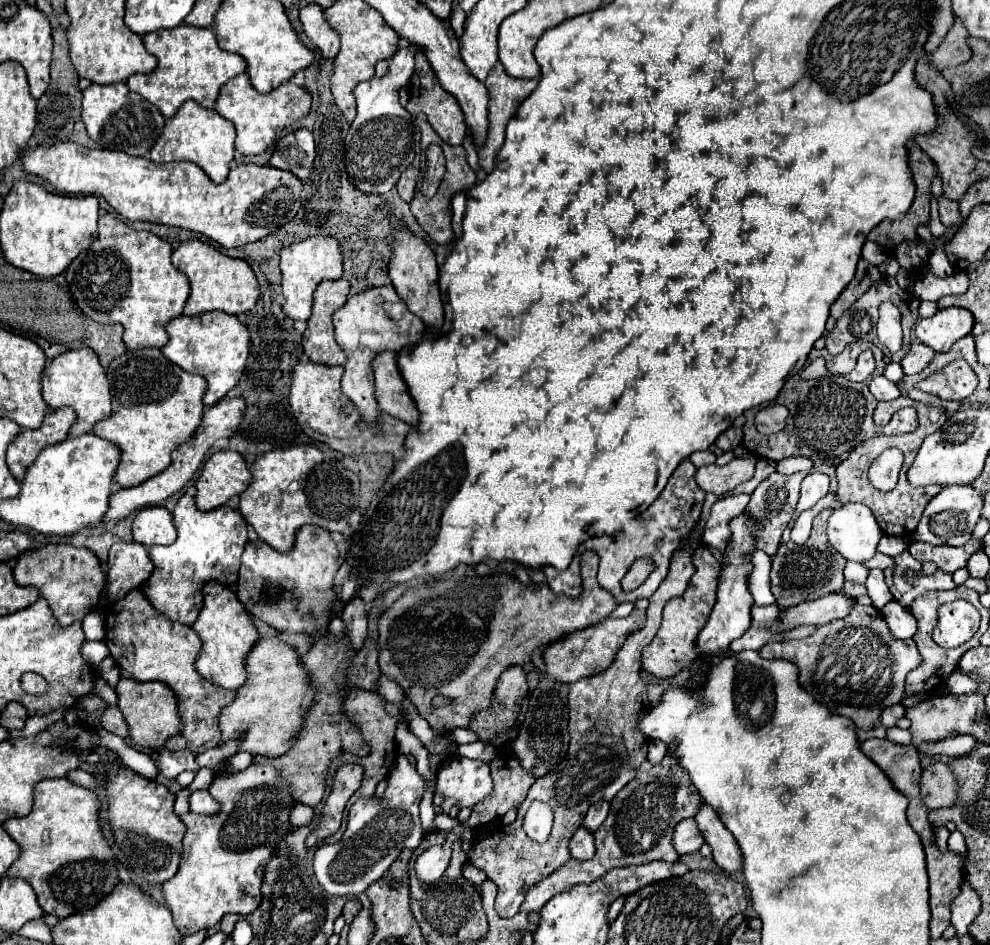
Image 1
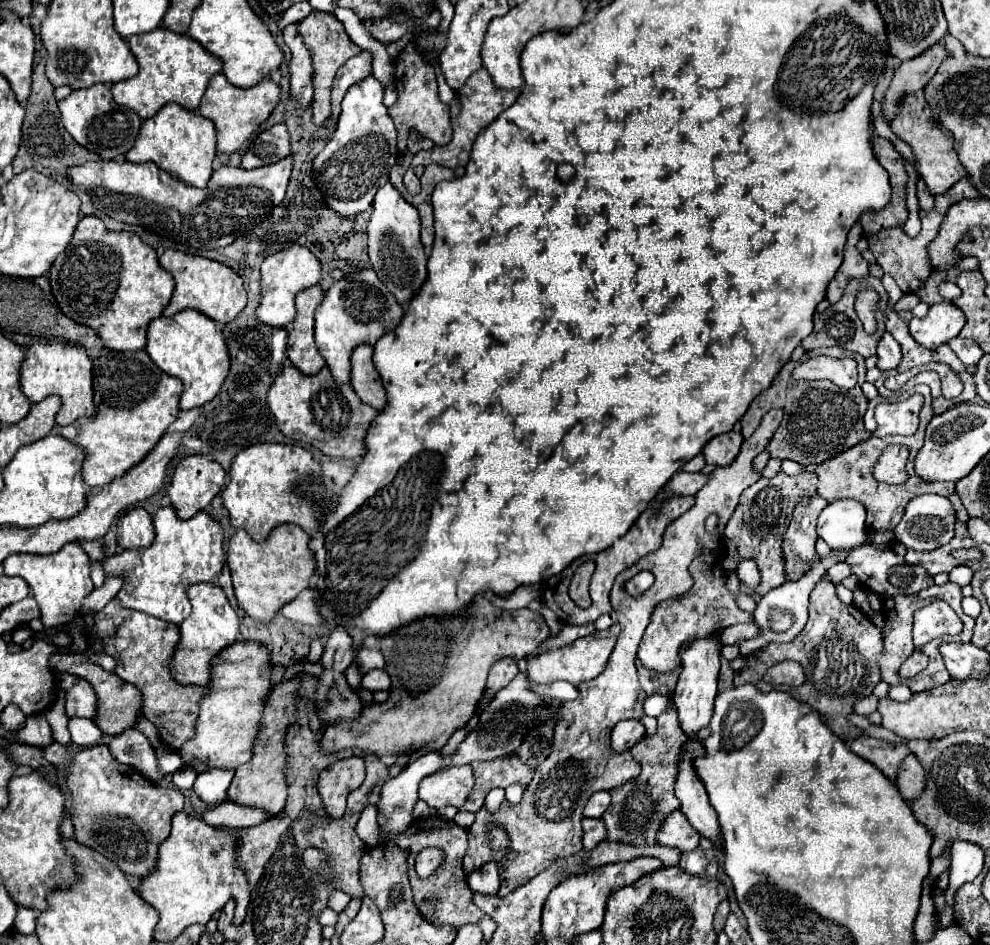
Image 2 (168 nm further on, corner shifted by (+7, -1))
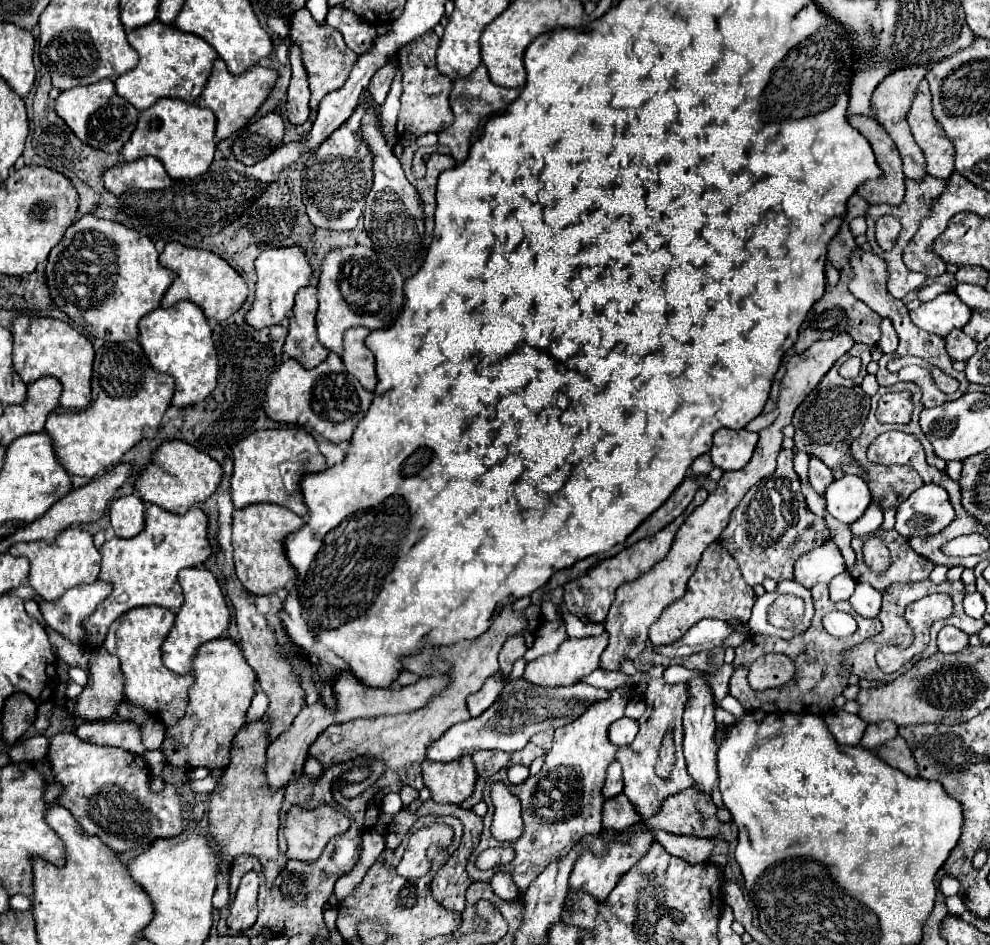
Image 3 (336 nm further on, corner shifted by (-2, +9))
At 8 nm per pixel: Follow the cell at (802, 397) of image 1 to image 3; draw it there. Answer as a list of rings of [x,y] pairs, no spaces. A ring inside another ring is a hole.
[[[856,344],[846,356],[842,356],[832,370],[820,380],[818,388],[798,406],[798,410],[794,412],[794,446],[796,450],[802,450],[806,454],[814,454],[818,456],[828,468],[832,470],[842,470],[846,474],[854,474],[862,476],[863,470],[854,463],[850,456],[850,444],[854,438],[858,438],[858,434],[862,432],[862,426],[866,422],[868,410],[870,410],[870,398],[864,394],[862,390],[862,378],[866,376],[866,364],[870,362],[870,346],[868,344]],[[850,356],[858,356],[862,360],[862,370],[858,374],[858,378],[854,380],[844,380],[838,374],[838,368],[850,358]]]

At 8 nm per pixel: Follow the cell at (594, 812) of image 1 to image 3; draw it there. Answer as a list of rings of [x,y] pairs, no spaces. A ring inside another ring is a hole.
[[[612,762],[606,770],[606,780],[604,780],[604,788],[602,788],[602,794],[604,798],[612,798],[612,796],[618,796],[624,788],[624,780],[622,780],[622,768],[620,768],[620,762]]]

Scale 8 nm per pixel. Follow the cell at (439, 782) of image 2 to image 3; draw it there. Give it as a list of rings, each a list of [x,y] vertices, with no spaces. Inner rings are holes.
[[[462,756],[452,762],[422,762],[424,784],[434,802],[462,804],[476,784],[476,768],[470,756]]]

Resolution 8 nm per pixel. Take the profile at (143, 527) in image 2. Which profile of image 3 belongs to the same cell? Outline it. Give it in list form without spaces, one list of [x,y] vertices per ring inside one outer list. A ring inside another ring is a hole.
[[[134,494],[114,500],[108,514],[118,538],[132,538],[144,528],[144,502]]]

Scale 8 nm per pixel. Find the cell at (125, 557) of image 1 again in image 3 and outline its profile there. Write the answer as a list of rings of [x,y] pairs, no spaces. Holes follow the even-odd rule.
[[[92,582],[92,584],[80,584],[70,590],[66,590],[58,600],[54,602],[40,602],[40,612],[46,620],[46,624],[58,632],[64,632],[64,636],[70,642],[82,644],[84,630],[82,620],[84,616],[90,616],[94,612],[96,604],[100,604],[106,596],[110,596],[112,588],[106,582]]]

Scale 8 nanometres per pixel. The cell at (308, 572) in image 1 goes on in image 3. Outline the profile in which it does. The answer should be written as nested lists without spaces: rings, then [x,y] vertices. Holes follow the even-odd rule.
[[[254,504],[232,512],[232,546],[234,546],[234,570],[242,586],[258,596],[270,594],[276,588],[284,588],[294,580],[294,568],[286,562],[284,536],[302,528],[302,518],[278,504]]]

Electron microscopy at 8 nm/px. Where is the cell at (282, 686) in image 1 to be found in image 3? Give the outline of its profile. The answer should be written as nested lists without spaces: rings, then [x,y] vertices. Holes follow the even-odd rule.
[[[216,638],[216,640],[210,640],[198,648],[198,652],[192,660],[192,676],[194,676],[194,686],[188,690],[186,714],[182,716],[182,720],[178,720],[174,726],[170,726],[166,730],[164,744],[160,746],[160,750],[164,750],[166,762],[172,766],[182,766],[188,770],[200,768],[200,766],[206,766],[208,770],[224,768],[228,764],[232,738],[242,728],[246,710],[248,710],[250,700],[254,696],[254,686],[258,684],[256,674],[248,666],[248,662],[244,660],[242,650],[230,638]]]

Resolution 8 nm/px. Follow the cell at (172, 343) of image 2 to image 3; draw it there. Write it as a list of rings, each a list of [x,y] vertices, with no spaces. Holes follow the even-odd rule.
[[[178,302],[172,308],[158,308],[138,322],[138,344],[142,346],[150,366],[174,378],[176,392],[172,406],[184,408],[202,402],[214,388],[218,378],[218,360],[212,330],[204,312],[190,302]]]

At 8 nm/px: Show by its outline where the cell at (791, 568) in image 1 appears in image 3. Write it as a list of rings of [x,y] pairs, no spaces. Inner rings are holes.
[[[810,456],[810,484],[814,486],[814,490],[818,494],[824,494],[826,492],[826,486],[832,480],[834,480],[832,470],[822,460],[818,460],[816,456]]]

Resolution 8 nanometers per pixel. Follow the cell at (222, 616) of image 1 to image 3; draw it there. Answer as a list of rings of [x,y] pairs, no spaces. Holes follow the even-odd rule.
[[[186,568],[178,572],[178,582],[184,592],[184,604],[176,614],[174,628],[166,636],[162,644],[162,662],[168,670],[176,674],[190,672],[190,660],[194,658],[194,652],[198,644],[204,644],[208,640],[214,640],[222,636],[230,622],[230,610],[226,606],[226,600],[222,596],[222,590],[218,586],[218,580],[210,570],[200,568]]]

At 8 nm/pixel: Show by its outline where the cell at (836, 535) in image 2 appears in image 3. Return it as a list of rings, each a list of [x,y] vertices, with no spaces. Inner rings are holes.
[[[846,474],[834,480],[826,488],[824,496],[826,496],[826,510],[844,524],[852,524],[854,520],[858,520],[872,502],[868,484],[854,474]]]

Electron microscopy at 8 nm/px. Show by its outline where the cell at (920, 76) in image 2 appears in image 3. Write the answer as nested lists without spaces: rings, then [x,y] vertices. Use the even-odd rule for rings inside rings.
[[[918,66],[918,68],[902,68],[898,72],[892,72],[890,76],[886,76],[886,80],[882,80],[882,84],[876,86],[874,94],[872,94],[872,118],[888,132],[888,136],[894,140],[900,158],[902,158],[902,170],[906,178],[914,178],[920,180],[922,176],[926,176],[926,168],[924,168],[924,156],[922,150],[918,148],[918,144],[912,138],[912,132],[906,124],[906,112],[910,108],[910,100],[912,94],[916,90],[916,86],[922,82],[924,72],[928,72],[926,66]]]

